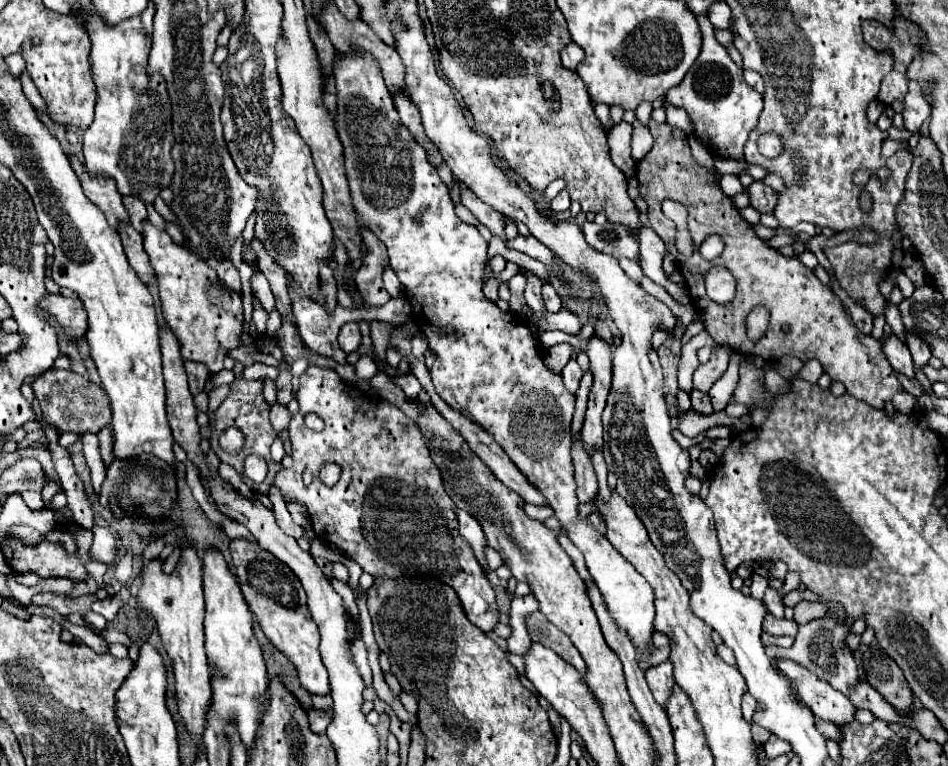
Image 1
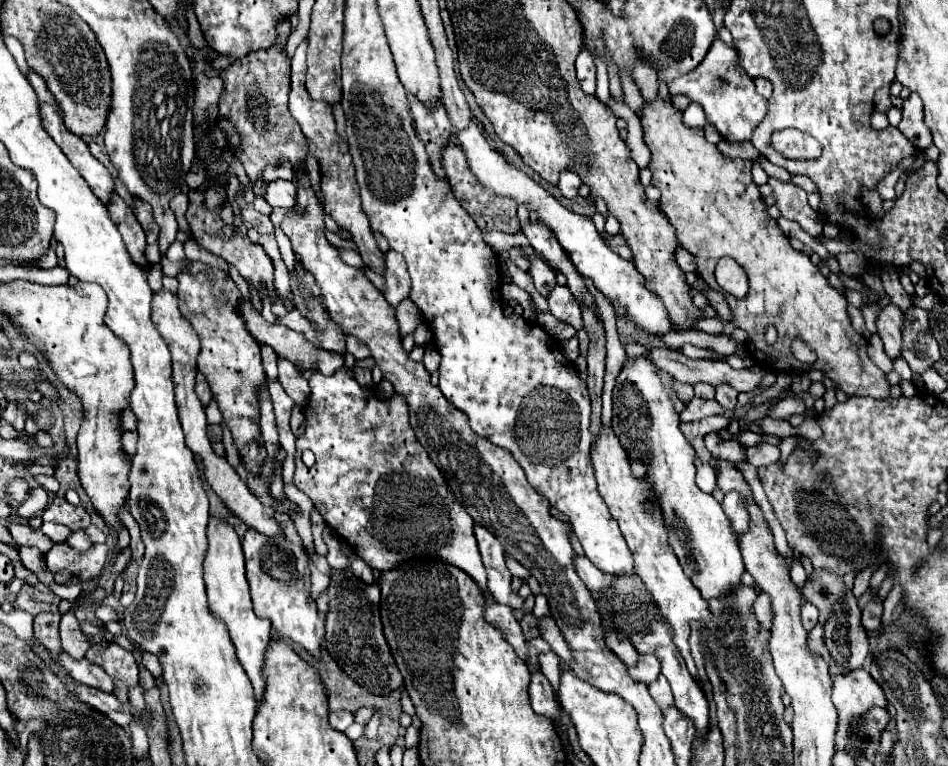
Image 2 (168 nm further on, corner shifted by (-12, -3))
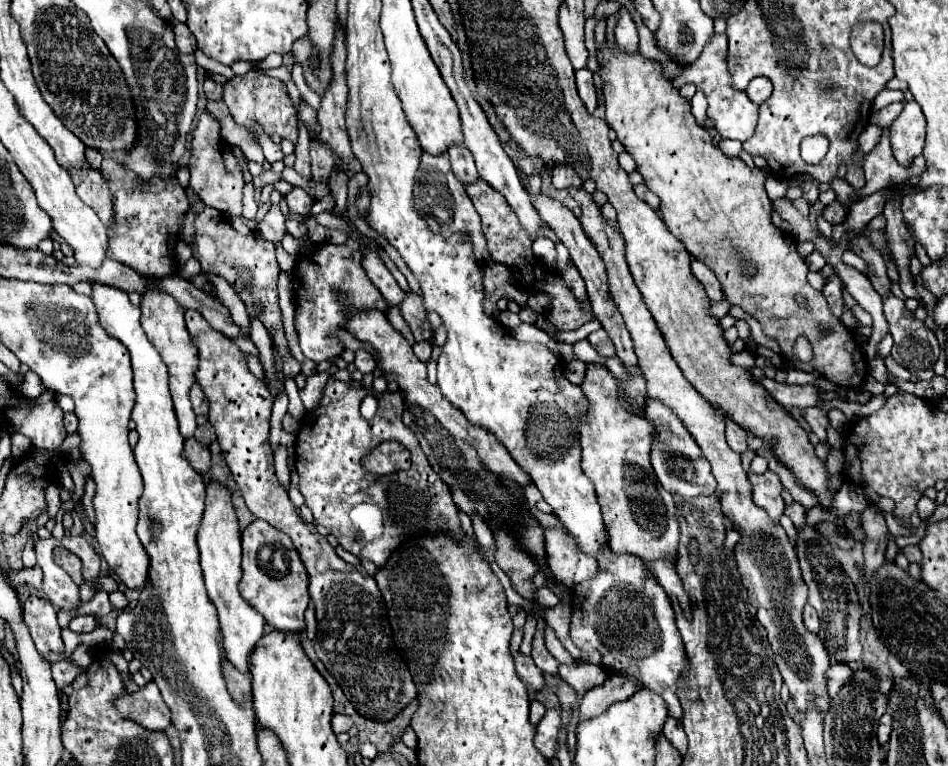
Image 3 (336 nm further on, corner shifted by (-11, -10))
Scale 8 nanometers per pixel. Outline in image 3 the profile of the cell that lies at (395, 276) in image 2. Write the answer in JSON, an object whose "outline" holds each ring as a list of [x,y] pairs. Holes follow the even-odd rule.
{"outline":[[[409,292],[403,300],[403,304],[399,306],[403,318],[407,320],[415,340],[431,340],[435,330],[431,328],[431,324],[427,322],[427,312],[423,308],[423,300],[419,294],[415,292]]]}

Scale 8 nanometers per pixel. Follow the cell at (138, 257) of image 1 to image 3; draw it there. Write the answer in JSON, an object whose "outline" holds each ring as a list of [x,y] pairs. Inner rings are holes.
{"outline":[[[85,168],[79,172],[71,170],[69,176],[73,180],[77,196],[97,212],[97,216],[103,220],[105,226],[111,226],[111,220],[113,220],[111,194],[99,170],[93,170],[93,168]]]}

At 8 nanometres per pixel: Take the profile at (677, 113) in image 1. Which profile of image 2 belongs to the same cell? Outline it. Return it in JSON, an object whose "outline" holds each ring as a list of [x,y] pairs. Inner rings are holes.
{"outline":[[[690,103],[690,107],[684,111],[684,125],[686,127],[700,127],[700,129],[706,127],[706,117],[704,117],[704,111],[700,109],[700,105]]]}

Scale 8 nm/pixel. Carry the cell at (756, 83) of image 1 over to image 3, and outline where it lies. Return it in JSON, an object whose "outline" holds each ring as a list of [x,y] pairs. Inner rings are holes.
{"outline":[[[763,76],[753,78],[749,82],[749,86],[745,88],[745,94],[755,102],[755,104],[763,104],[769,96],[771,96],[771,82]]]}

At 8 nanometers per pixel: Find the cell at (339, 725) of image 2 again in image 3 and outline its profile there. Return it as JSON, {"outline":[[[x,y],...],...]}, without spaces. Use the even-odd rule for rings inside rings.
{"outline":[[[333,714],[333,732],[349,732],[349,728],[353,726],[353,720],[345,714]]]}

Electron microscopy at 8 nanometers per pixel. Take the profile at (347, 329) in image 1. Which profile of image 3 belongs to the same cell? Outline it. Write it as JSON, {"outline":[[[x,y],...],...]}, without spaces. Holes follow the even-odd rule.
{"outline":[[[357,350],[357,356],[355,356],[355,368],[357,368],[361,374],[371,374],[371,372],[377,368],[377,364],[375,364],[375,360],[373,360],[373,356],[371,356],[369,352]]]}

